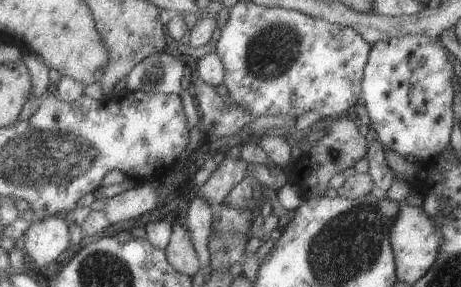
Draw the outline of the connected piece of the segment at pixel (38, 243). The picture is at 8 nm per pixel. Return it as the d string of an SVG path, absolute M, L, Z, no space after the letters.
M63 218L35 219L24 232L24 251L35 265L48 266L69 247L69 227Z

